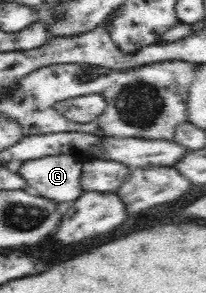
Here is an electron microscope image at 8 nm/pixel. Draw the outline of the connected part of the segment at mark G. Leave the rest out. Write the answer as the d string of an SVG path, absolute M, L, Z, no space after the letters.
M68 154L30 160L17 173L26 180L29 191L54 202L76 200L85 191L80 184L82 164Z

